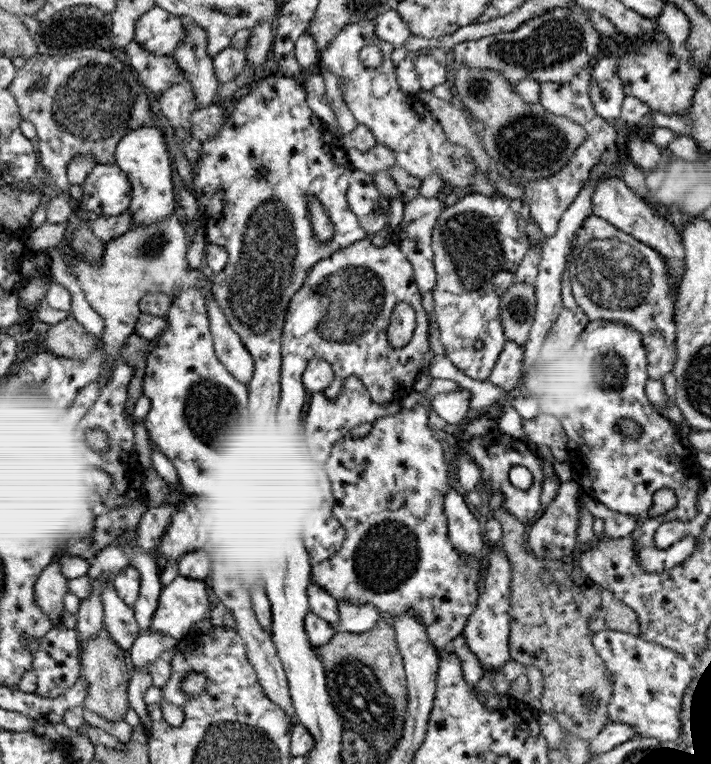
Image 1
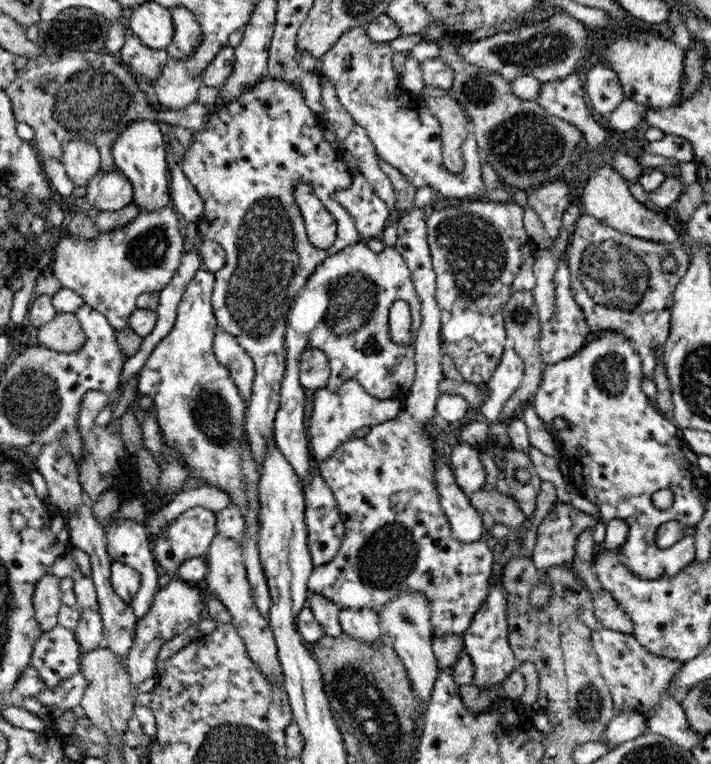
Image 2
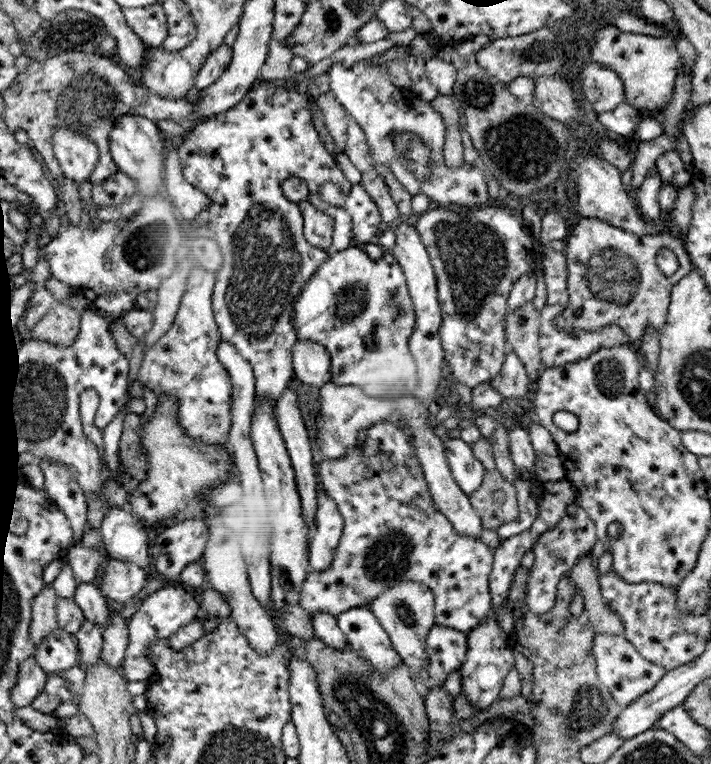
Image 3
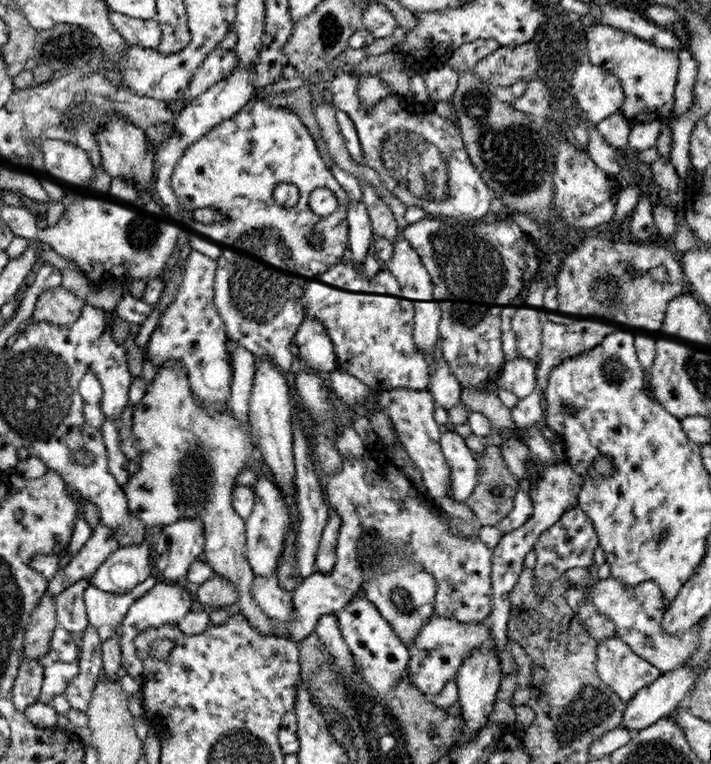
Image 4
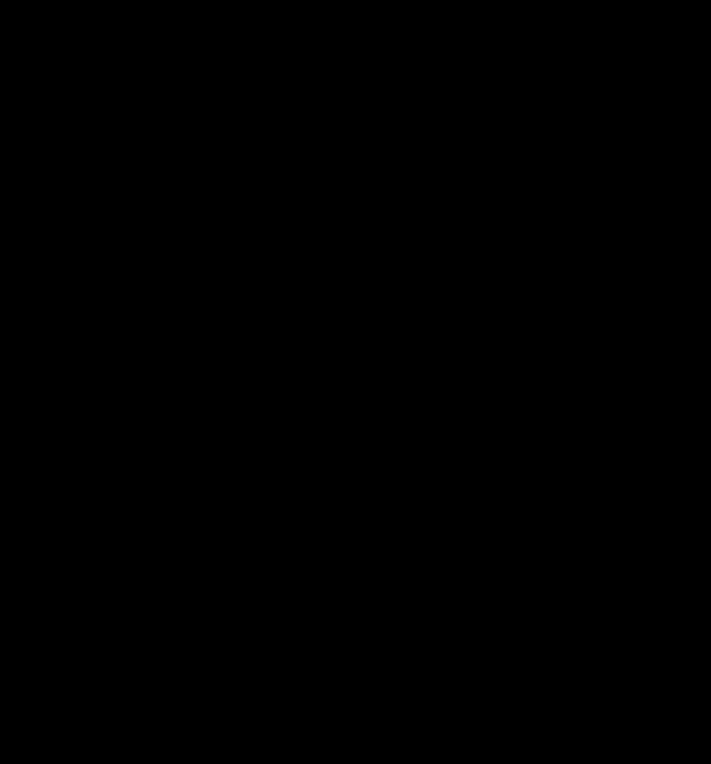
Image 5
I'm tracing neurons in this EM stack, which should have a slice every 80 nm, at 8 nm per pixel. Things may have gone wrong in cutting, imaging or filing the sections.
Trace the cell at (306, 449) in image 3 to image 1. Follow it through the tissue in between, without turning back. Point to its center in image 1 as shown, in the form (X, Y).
(342, 313)

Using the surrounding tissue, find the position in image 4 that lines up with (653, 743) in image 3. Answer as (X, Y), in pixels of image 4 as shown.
(653, 741)

